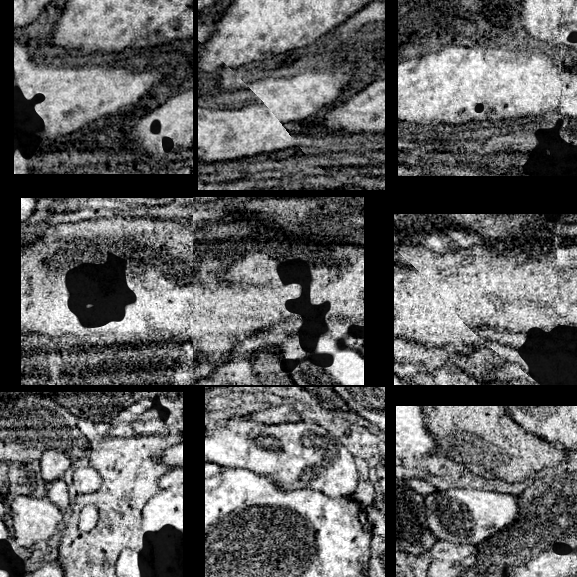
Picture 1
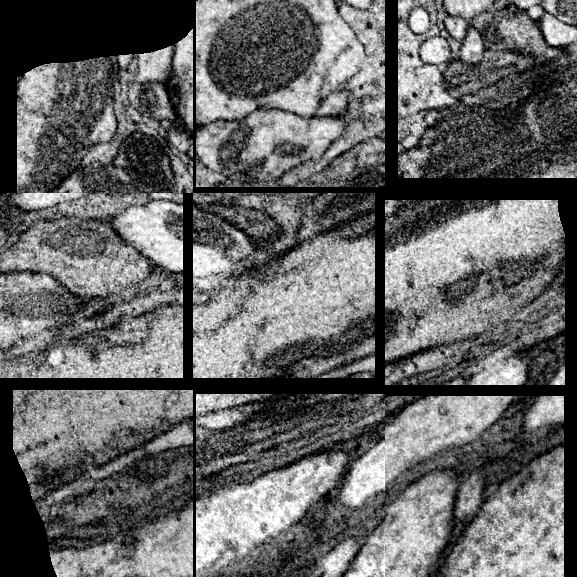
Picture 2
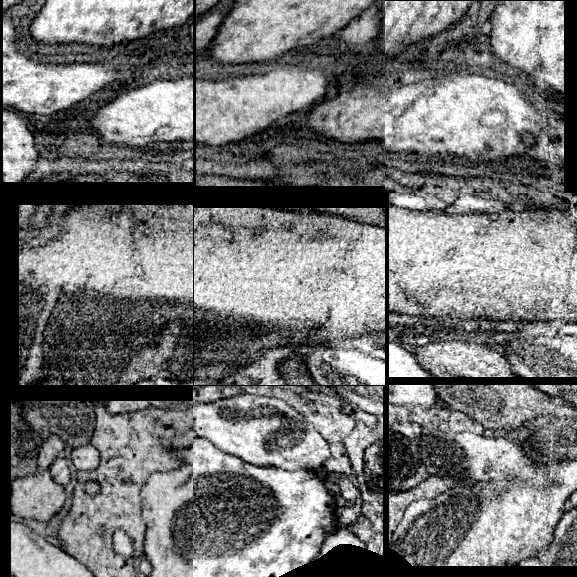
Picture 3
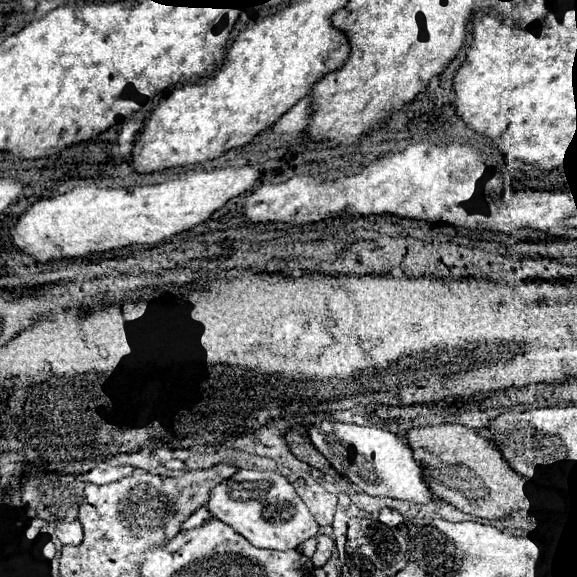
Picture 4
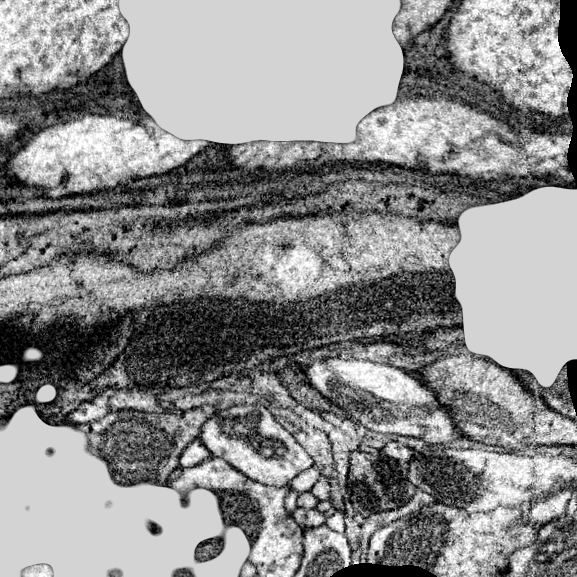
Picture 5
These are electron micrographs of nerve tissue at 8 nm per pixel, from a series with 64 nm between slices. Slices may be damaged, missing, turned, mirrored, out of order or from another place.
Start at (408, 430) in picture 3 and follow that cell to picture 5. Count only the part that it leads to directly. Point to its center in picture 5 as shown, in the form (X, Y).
(395, 450)

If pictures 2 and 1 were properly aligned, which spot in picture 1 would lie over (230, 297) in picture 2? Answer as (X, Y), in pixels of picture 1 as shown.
(336, 327)

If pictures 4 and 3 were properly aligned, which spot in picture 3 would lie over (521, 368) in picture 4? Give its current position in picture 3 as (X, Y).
(557, 304)

